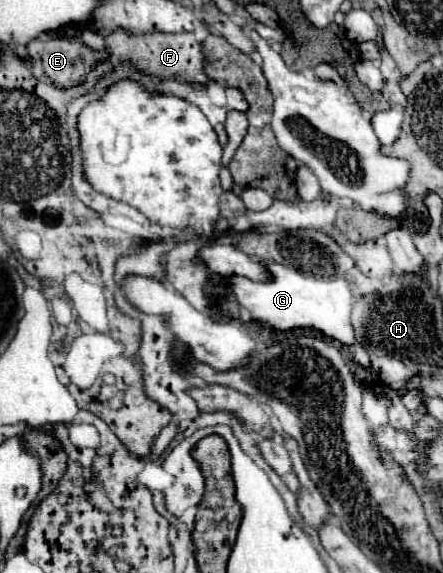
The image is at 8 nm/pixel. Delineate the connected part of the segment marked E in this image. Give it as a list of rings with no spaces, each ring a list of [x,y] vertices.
[[[37,38],[37,40],[29,42],[27,52],[31,56],[31,60],[27,60],[27,64],[33,70],[33,76],[37,76],[41,82],[49,82],[57,88],[73,88],[73,86],[83,84],[89,70],[95,64],[109,58],[109,54],[105,50],[93,50],[87,44],[83,44],[81,40],[71,42],[65,38]]]

